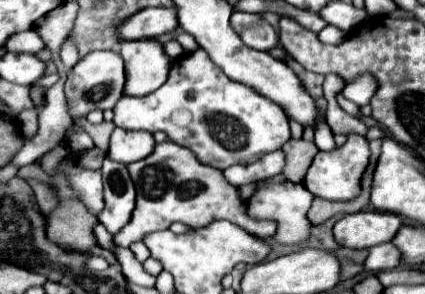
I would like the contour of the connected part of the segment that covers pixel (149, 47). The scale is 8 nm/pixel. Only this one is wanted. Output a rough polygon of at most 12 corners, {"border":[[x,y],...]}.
{"border":[[124,41],[126,97],[156,91],[170,57],[158,41]]}

